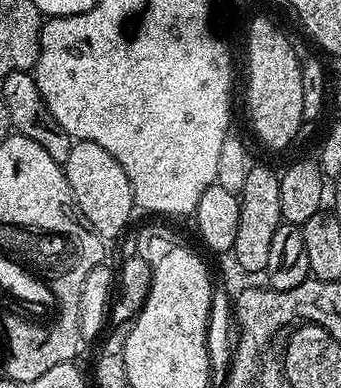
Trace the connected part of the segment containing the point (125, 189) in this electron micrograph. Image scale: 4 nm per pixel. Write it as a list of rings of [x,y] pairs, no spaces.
[[[75,141],[68,152],[68,160],[64,164],[66,179],[72,188],[72,196],[86,217],[87,224],[102,237],[103,240],[118,238],[122,229],[136,214],[132,184],[125,174],[124,168],[116,164],[116,156],[108,156],[100,144]]]

